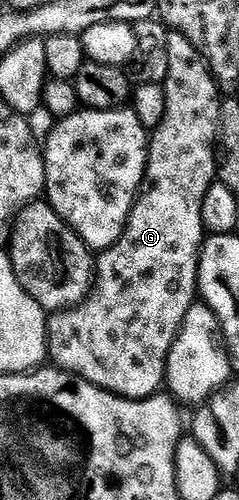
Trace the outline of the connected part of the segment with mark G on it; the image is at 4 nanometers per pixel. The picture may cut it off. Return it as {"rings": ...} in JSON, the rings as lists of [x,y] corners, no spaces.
{"rings":[[[175,31],[168,34],[168,50],[170,51],[170,67],[166,71],[166,79],[162,82],[166,91],[166,115],[162,115],[162,123],[158,123],[156,129],[151,130],[148,143],[148,162],[144,172],[144,183],[137,196],[136,202],[128,216],[128,222],[124,228],[124,234],[118,239],[116,245],[103,250],[95,258],[96,276],[92,282],[92,289],[87,299],[76,305],[73,309],[64,309],[61,313],[53,313],[48,317],[48,357],[53,366],[64,369],[67,373],[73,373],[75,377],[86,379],[94,383],[98,388],[105,389],[118,397],[129,397],[132,401],[141,401],[147,397],[154,397],[161,392],[165,384],[164,368],[168,362],[168,352],[174,343],[176,333],[180,330],[180,324],[186,319],[186,311],[197,300],[198,290],[196,288],[196,262],[200,259],[200,247],[206,240],[206,230],[202,223],[202,199],[206,191],[217,180],[216,159],[218,156],[216,145],[216,120],[222,100],[222,89],[213,75],[203,55],[186,39],[184,33]]]}

